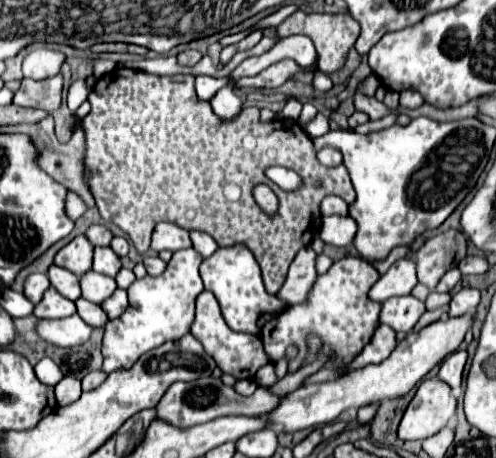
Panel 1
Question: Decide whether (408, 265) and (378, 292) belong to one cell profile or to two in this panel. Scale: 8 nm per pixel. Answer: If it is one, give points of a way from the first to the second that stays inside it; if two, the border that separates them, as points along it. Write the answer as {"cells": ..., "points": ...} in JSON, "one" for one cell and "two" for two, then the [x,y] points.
{"cells":"one","points":[[392,279]]}

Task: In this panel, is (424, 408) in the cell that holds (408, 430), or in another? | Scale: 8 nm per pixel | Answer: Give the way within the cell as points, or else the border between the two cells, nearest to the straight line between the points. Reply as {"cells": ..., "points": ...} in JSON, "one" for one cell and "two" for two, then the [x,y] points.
{"cells":"one","points":[[416,421]]}

